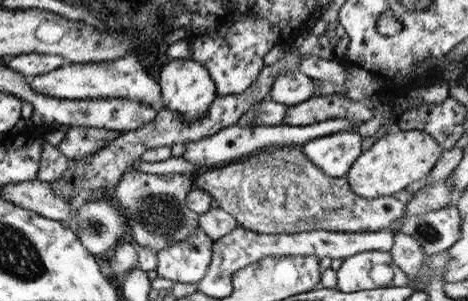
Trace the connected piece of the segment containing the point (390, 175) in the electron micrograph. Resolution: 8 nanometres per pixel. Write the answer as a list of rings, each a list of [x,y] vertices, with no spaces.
[[[398,131],[376,136],[373,144],[360,153],[344,176],[349,189],[362,198],[387,197],[400,192],[414,180],[424,178],[444,149],[426,132]]]

